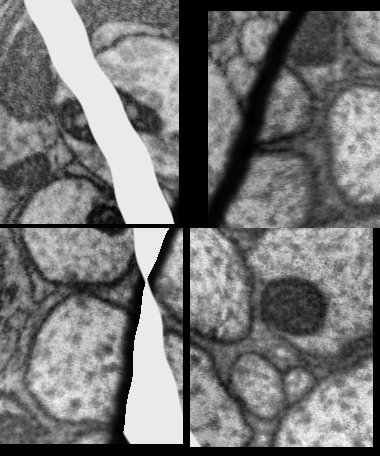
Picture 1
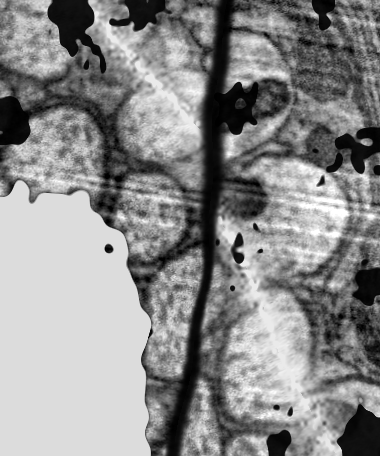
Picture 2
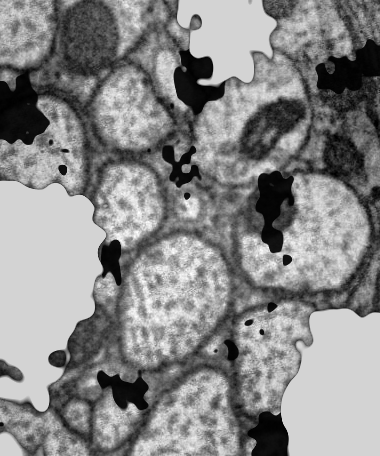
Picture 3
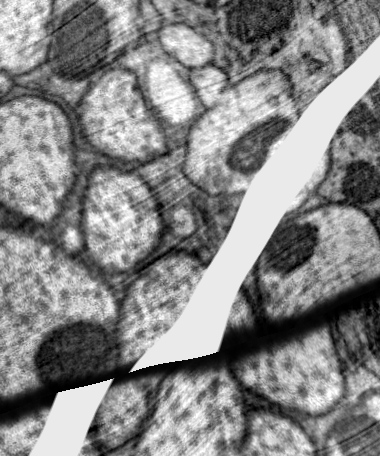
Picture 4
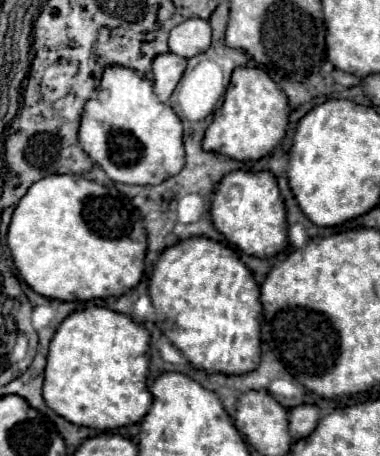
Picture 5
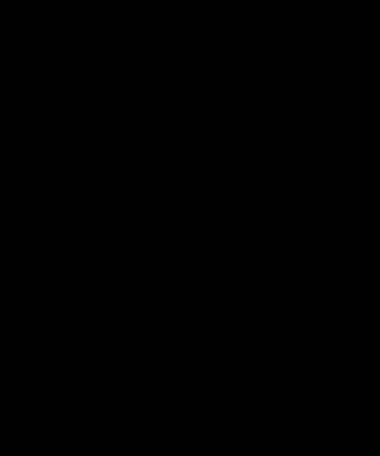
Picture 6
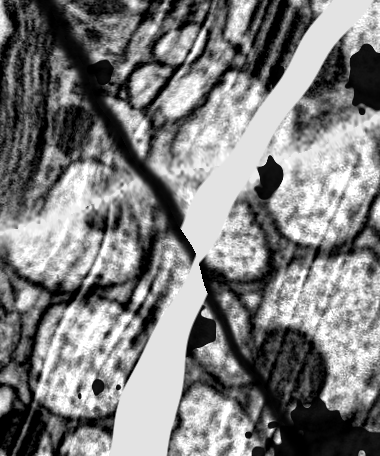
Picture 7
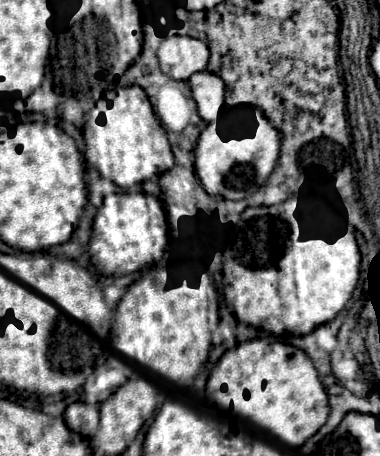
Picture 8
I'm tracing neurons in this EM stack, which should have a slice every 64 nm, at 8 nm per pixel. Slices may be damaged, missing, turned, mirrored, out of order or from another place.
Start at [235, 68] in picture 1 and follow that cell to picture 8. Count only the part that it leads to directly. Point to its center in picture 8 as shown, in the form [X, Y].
[207, 91]

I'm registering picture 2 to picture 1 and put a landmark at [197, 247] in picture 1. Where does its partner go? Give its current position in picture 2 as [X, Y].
[189, 283]

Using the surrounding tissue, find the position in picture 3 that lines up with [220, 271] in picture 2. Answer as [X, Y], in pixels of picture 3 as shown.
[225, 264]

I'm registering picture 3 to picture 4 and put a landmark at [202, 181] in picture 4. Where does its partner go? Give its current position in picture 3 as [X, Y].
[211, 170]

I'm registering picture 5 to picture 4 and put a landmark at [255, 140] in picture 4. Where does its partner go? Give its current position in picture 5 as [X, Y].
[117, 130]

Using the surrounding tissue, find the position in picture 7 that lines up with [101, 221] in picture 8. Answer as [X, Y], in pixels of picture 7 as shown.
[252, 231]

